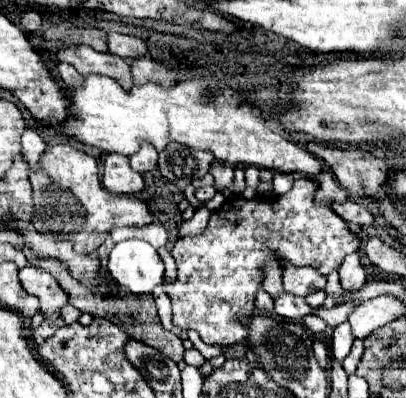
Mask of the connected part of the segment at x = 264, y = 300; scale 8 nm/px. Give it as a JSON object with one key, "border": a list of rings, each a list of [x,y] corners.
{"border":[[[260,288],[255,298],[255,307],[259,310],[266,310],[260,312],[272,312],[274,308],[274,301],[270,295]]]}

